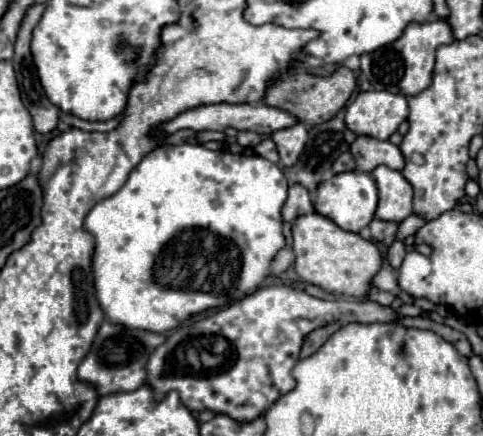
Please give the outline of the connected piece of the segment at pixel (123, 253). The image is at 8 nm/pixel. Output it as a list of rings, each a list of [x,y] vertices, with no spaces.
[[[163,144],[163,146],[157,146],[155,150],[151,150],[151,152],[149,152],[149,154],[147,154],[147,156],[135,166],[135,170],[129,174],[125,186],[123,186],[117,194],[109,196],[109,198],[105,198],[105,200],[101,200],[101,202],[97,202],[97,204],[93,206],[93,210],[87,214],[87,218],[85,218],[85,230],[91,232],[91,234],[95,236],[93,278],[95,278],[97,300],[99,300],[103,312],[107,314],[109,322],[113,322],[113,324],[121,324],[121,326],[127,326],[127,328],[141,328],[141,330],[151,330],[151,332],[167,332],[167,330],[177,328],[181,322],[189,320],[191,316],[195,316],[195,314],[199,314],[199,312],[205,312],[205,310],[209,310],[209,308],[219,308],[219,306],[233,304],[233,302],[245,298],[247,294],[255,292],[255,290],[263,284],[263,280],[269,276],[269,272],[271,272],[271,260],[273,260],[275,254],[285,246],[285,236],[283,236],[283,218],[281,218],[281,208],[283,208],[285,200],[287,200],[287,180],[285,180],[285,174],[281,172],[281,168],[279,168],[277,164],[273,164],[273,162],[261,158],[261,156],[243,156],[243,154],[231,154],[231,152],[225,152],[225,150],[209,150],[209,148],[201,146],[201,144],[181,144],[181,146],[169,146],[169,144]]]

